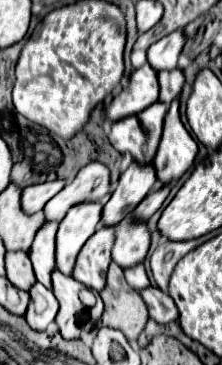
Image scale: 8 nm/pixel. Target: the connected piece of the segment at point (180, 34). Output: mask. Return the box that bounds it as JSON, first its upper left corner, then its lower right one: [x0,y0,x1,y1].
[148,30,186,70]

